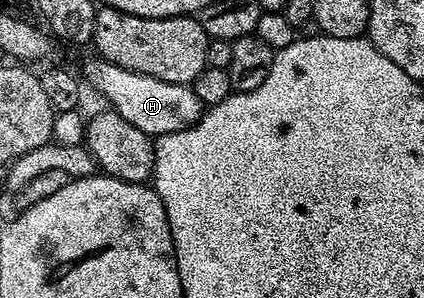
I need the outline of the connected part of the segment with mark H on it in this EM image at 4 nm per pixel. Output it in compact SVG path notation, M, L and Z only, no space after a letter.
M91 54L91 57L84 62L81 76L86 87L88 84L93 91L100 92L111 103L108 105L114 111L119 112L121 118L125 118L125 122L137 126L137 130L141 130L152 138L193 127L205 111L205 106L201 102L201 98L197 98L194 87L173 82L161 82L161 78L125 70L98 54Z

